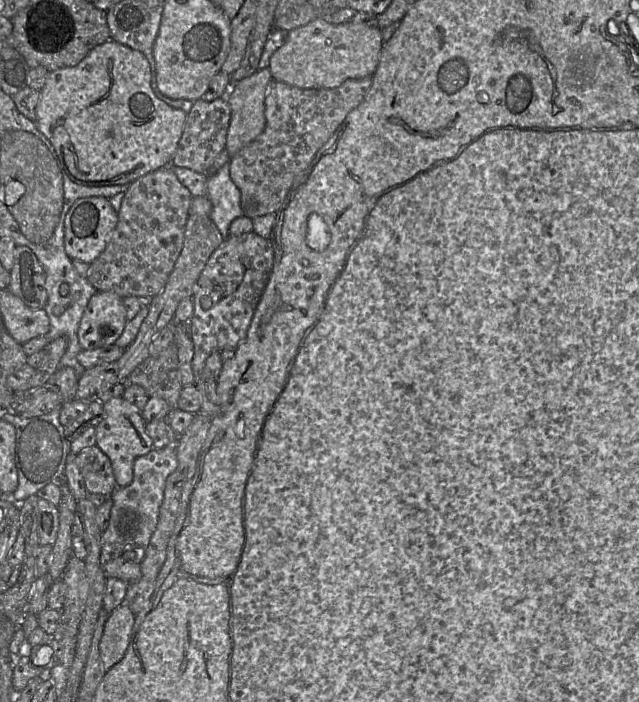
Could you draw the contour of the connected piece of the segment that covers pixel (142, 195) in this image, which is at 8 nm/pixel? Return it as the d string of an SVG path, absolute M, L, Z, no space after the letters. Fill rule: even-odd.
M171 166L150 172L126 188L118 214L118 223L105 250L90 264L87 279L102 292L113 292L122 299L135 296L152 298L164 288L184 243L189 208L193 199L189 189L182 185Z

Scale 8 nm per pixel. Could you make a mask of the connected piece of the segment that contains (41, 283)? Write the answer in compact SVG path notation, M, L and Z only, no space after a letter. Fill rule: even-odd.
M17 245L8 289L31 309L44 309L48 295L44 270L33 251Z

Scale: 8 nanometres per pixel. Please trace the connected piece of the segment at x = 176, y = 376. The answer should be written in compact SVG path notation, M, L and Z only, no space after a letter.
M172 343L160 354L148 356L131 372L126 384L139 385L149 397L165 400L170 409L177 408L183 386L176 345Z

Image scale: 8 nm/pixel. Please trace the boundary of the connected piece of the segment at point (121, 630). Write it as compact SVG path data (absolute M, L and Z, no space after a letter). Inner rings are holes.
M125 603L109 613L99 643L100 660L105 672L124 657L134 622L135 614Z

